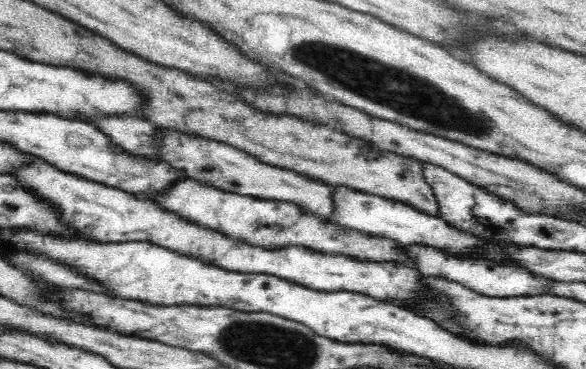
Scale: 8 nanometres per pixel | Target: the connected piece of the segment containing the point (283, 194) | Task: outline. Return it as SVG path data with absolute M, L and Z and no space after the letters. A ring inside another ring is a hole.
M153 125L154 154L158 160L167 162L172 168L182 171L186 177L200 182L204 186L230 192L240 196L250 196L260 200L276 200L296 204L304 212L329 219L332 214L333 188L316 179L310 179L299 173L272 167L256 158L240 152L239 148L178 132L174 128L160 128Z

